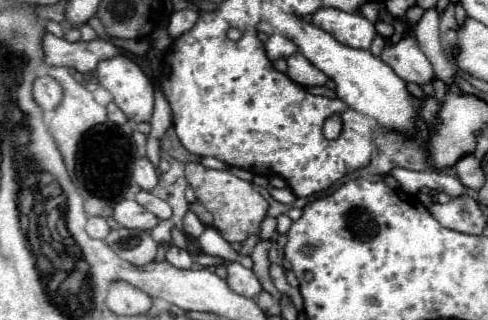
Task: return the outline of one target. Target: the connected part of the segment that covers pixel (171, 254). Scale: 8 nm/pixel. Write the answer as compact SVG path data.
M170 247L166 253L166 261L170 261L174 267L178 269L190 269L192 267L192 257L186 249L178 249L178 247Z

